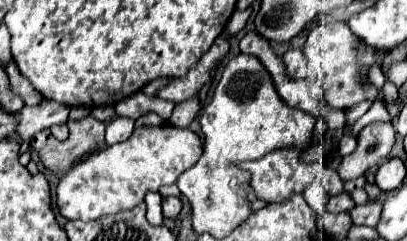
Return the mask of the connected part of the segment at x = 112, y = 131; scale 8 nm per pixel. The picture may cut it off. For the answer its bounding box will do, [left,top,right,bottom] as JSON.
[105,117,135,145]

